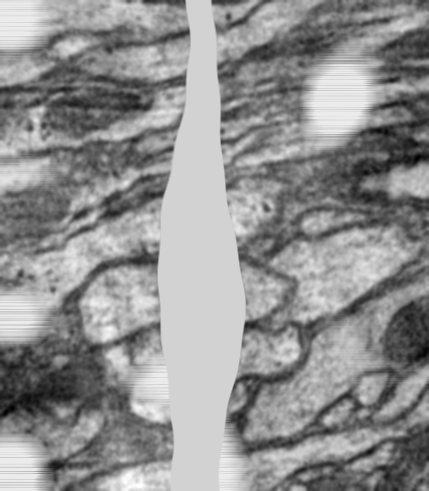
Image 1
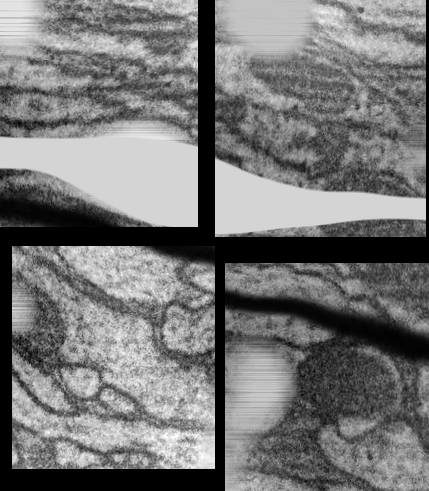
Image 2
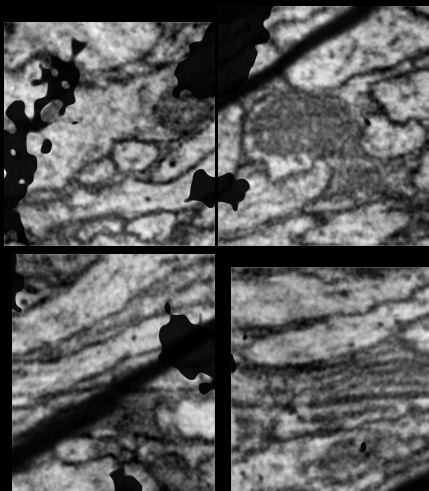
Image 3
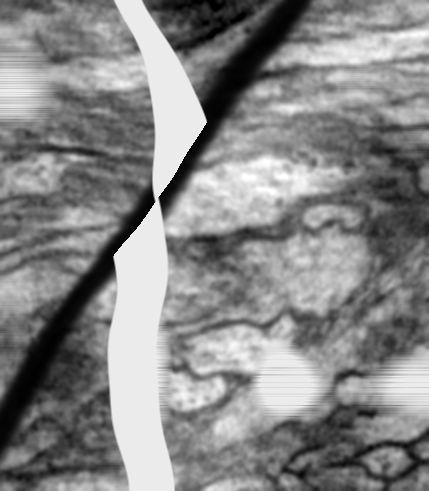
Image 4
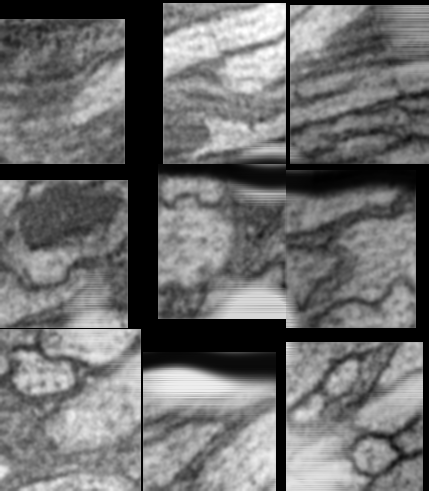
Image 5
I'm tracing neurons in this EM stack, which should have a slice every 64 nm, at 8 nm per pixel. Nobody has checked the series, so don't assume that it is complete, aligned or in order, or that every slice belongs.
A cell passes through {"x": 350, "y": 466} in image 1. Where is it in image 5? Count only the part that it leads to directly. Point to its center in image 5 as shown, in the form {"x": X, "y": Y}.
{"x": 374, "y": 456}

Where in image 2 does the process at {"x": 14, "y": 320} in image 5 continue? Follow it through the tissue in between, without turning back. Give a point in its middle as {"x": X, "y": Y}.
{"x": 397, "y": 461}

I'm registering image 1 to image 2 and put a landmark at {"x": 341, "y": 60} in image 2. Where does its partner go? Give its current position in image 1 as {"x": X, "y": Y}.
{"x": 57, "y": 87}

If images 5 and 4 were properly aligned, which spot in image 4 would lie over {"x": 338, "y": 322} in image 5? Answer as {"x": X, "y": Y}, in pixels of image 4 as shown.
{"x": 219, "y": 342}

